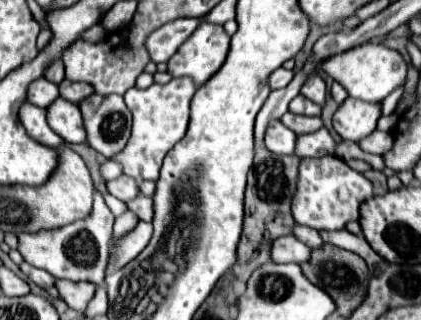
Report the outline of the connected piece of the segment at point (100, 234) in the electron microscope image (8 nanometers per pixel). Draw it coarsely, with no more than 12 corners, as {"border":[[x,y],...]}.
{"border":[[95,192],[89,220],[21,234],[24,261],[99,284],[113,214]]}

